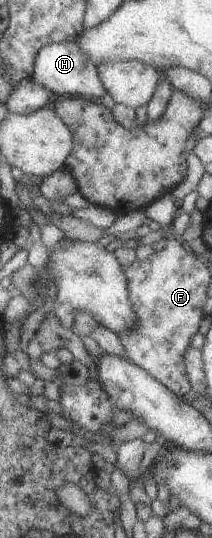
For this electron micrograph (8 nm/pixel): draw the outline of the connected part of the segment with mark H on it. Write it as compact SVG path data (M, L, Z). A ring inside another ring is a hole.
M61 41L42 46L34 58L31 78L49 92L67 97L79 96L98 101L105 93L92 60L79 48L77 41Z

